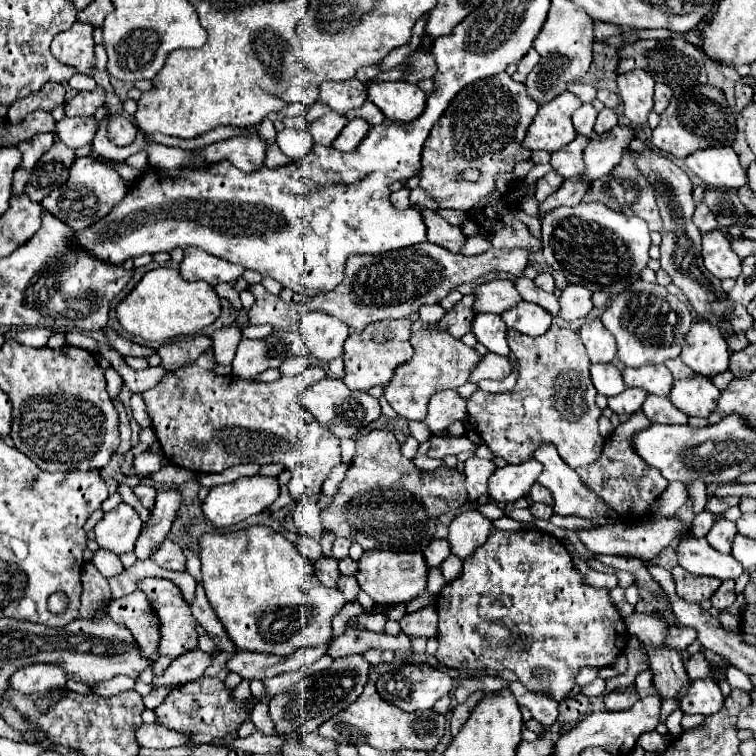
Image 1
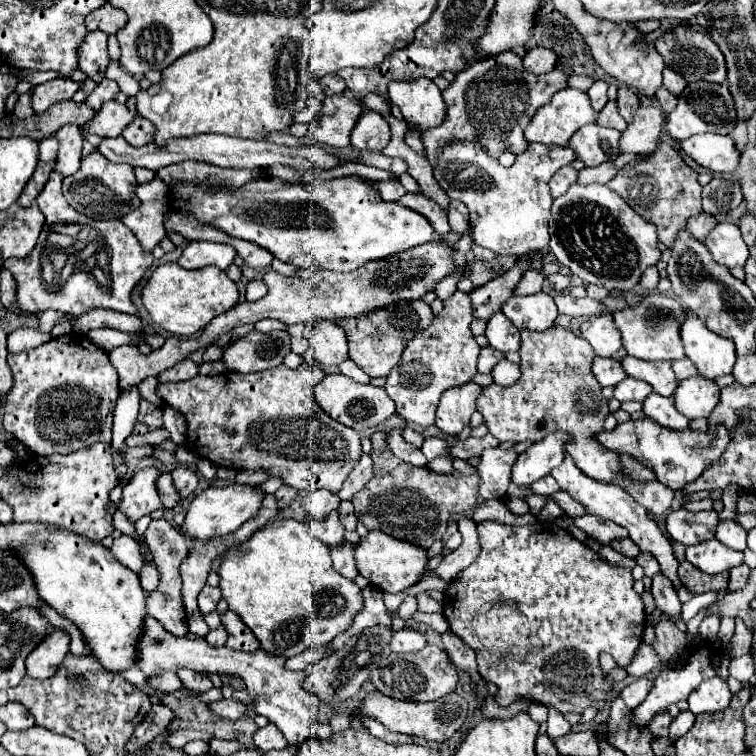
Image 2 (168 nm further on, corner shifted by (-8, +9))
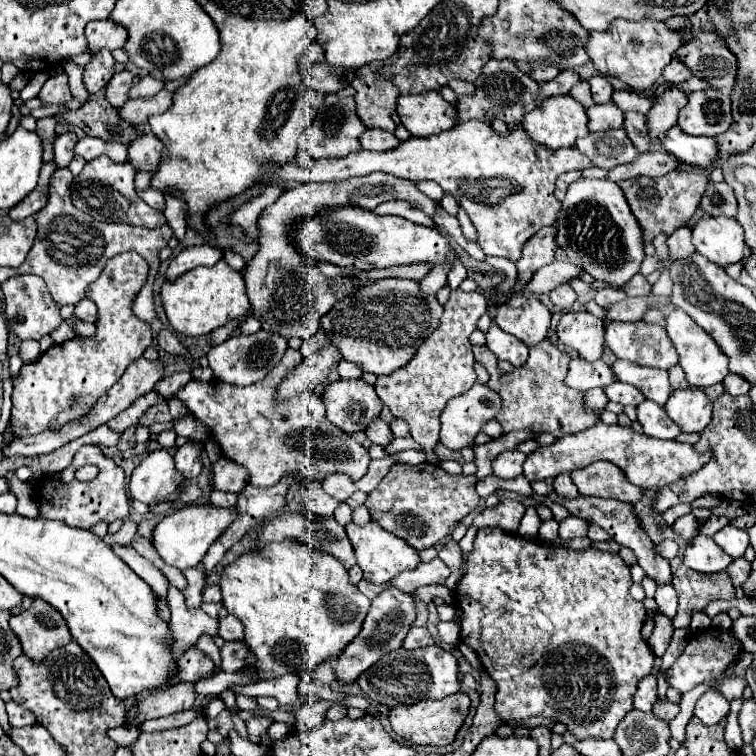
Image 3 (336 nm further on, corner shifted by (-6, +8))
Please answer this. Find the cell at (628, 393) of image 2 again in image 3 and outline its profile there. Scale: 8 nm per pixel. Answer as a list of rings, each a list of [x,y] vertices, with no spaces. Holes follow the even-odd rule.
[[[614,381],[612,385],[604,387],[604,393],[610,401],[614,403],[620,403],[620,405],[638,405],[644,401],[644,395],[640,391],[636,391],[636,387],[632,385],[624,385],[620,381]]]

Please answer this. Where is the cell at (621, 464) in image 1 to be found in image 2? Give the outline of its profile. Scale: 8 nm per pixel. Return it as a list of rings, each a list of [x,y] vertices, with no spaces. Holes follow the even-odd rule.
[[[620,454],[620,462],[622,462],[622,474],[632,478],[632,480],[656,480],[654,472],[650,468],[646,468],[644,464],[640,464],[638,460],[634,460],[632,456]]]

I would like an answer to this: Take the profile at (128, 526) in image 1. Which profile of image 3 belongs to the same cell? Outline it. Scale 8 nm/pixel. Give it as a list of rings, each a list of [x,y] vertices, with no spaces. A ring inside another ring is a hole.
[[[166,449],[148,453],[142,463],[132,471],[130,495],[146,505],[168,501],[180,485],[184,475],[174,465],[174,455]]]

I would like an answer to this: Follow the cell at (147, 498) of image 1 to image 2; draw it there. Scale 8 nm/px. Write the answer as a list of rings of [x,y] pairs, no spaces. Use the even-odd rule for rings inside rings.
[[[168,472],[160,474],[158,480],[156,480],[156,488],[158,488],[158,494],[160,494],[160,500],[162,500],[162,506],[164,508],[174,508],[178,504],[178,494],[176,494],[176,488],[172,484],[172,476]]]

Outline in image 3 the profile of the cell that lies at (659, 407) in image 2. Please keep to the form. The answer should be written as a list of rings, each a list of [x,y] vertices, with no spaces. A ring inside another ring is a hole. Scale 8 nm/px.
[[[642,401],[636,407],[636,419],[642,425],[642,431],[648,437],[656,439],[676,439],[680,435],[680,429],[676,429],[676,423],[664,413],[664,409],[652,401]]]

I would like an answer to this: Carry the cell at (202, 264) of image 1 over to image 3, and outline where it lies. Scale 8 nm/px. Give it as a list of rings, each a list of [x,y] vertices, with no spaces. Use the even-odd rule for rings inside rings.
[[[194,245],[184,249],[180,255],[176,255],[172,259],[172,263],[168,265],[166,271],[166,279],[168,281],[176,281],[180,275],[184,275],[186,271],[204,265],[204,267],[212,267],[214,263],[218,263],[222,259],[222,251],[210,245]]]

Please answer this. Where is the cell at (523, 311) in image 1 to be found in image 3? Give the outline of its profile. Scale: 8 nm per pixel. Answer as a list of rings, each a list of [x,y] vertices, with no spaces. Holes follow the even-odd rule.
[[[514,293],[508,301],[498,305],[494,323],[500,325],[502,331],[520,339],[524,345],[534,347],[546,339],[550,311],[538,297]]]

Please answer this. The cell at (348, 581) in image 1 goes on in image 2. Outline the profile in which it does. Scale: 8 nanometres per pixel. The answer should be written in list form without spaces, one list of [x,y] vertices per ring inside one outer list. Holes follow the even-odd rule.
[[[346,542],[344,548],[340,552],[334,552],[332,554],[332,560],[334,560],[334,570],[350,580],[354,580],[360,572],[356,568],[356,560],[354,560],[354,550],[350,548],[350,544]]]

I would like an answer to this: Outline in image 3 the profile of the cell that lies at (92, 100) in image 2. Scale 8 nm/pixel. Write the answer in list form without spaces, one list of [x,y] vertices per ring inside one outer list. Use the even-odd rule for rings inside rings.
[[[122,71],[122,73],[116,73],[112,77],[112,81],[108,83],[106,87],[106,99],[116,105],[116,107],[122,107],[126,101],[128,101],[128,91],[132,87],[132,81],[134,81],[134,75],[130,71]]]

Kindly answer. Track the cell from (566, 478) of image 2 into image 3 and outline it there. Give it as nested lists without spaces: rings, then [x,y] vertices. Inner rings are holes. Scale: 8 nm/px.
[[[562,473],[560,477],[554,479],[554,491],[556,491],[560,497],[566,497],[566,499],[578,497],[578,489],[576,489],[576,485],[572,483],[572,479],[570,479],[568,473],[566,473],[566,475]]]

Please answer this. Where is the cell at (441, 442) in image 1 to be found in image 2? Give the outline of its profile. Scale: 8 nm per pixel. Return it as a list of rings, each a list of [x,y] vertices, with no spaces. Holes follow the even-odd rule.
[[[486,434],[486,436],[482,436],[482,438],[474,438],[474,436],[468,436],[466,440],[456,438],[456,440],[448,446],[448,450],[450,450],[452,456],[462,458],[462,460],[468,460],[468,458],[472,458],[472,456],[480,456],[484,448],[494,448],[494,446],[498,446],[498,440],[496,440],[492,434]]]

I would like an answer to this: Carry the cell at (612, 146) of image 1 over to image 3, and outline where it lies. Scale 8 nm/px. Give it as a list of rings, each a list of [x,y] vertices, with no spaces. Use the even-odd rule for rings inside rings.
[[[668,89],[660,95],[656,95],[654,105],[646,117],[646,123],[650,127],[650,137],[652,137],[652,145],[654,149],[660,149],[660,139],[658,135],[664,133],[666,129],[670,129],[672,125],[676,125],[678,121],[678,113],[680,109],[688,103],[688,93],[684,93],[682,89]]]

